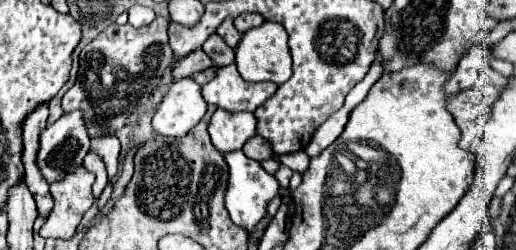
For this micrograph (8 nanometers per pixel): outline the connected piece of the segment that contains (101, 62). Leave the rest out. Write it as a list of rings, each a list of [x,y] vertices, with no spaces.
[[[157,17],[151,25],[135,29],[133,25],[109,25],[79,53],[79,73],[75,85],[63,95],[63,113],[79,109],[85,119],[89,139],[115,135],[125,127],[127,119],[143,109],[155,85],[159,85],[163,67],[171,65],[173,49],[167,41],[169,19]]]

